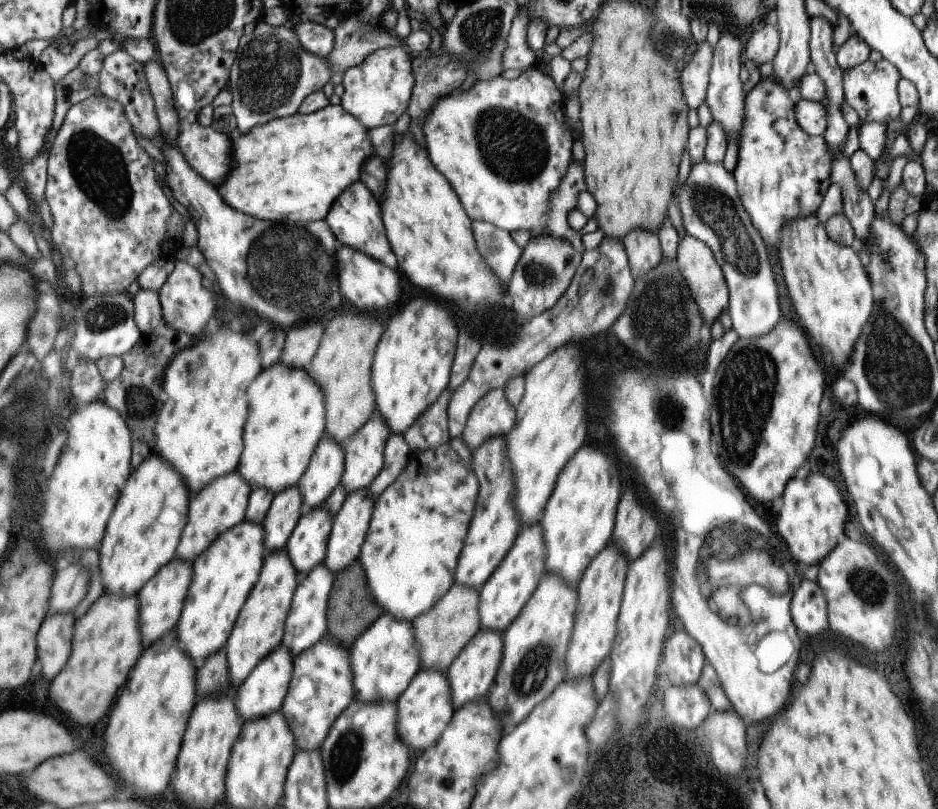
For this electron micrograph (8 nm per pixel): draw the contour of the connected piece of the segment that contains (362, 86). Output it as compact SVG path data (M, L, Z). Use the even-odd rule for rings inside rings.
M405 46L387 47L367 57L361 64L351 67L343 77L344 94L341 104L355 115L367 128L392 126L408 110L414 96L415 76L411 60L413 55Z

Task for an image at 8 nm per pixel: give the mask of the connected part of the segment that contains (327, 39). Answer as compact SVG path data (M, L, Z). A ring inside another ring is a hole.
M301 22L296 26L301 44L310 52L322 57L329 57L335 50L336 34L333 29L313 22Z

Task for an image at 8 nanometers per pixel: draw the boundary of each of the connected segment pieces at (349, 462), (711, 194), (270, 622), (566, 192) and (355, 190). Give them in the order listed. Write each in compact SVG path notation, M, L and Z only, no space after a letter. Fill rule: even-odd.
M376 410L374 417L345 445L346 473L343 485L347 495L369 489L386 464L386 444L392 435L386 418Z
M703 158L690 165L683 184L673 184L672 199L677 200L679 216L684 232L703 241L713 253L717 264L722 270L726 287L728 288L728 315L732 329L739 337L758 337L767 334L782 318L777 306L777 288L773 280L773 272L767 261L766 244L759 236L758 230L751 224L747 211L742 207L736 191L736 182L731 171L727 171L722 162L709 162Z
M285 549L275 551L267 556L255 590L235 624L226 644L226 653L233 678L233 686L241 686L245 679L257 668L257 665L282 644L286 633L286 622L294 601L295 593L302 580L295 568L290 552Z
M574 158L566 172L561 189L551 197L546 228L536 236L547 235L554 239L568 241L575 250L583 252L581 232L576 231L570 223L570 214L577 208L577 200L583 190L588 190L585 166Z
M362 180L354 182L345 192L343 198L339 196L337 202L330 208L326 218L333 234L339 244L361 249L373 258L382 260L391 252L392 244L389 244L389 240L383 234L383 220L381 220L381 208L377 196Z

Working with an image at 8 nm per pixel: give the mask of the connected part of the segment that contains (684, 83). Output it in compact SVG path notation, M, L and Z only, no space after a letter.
M706 40L699 42L695 52L691 52L685 60L680 83L688 108L697 108L704 101L711 61L712 46Z

